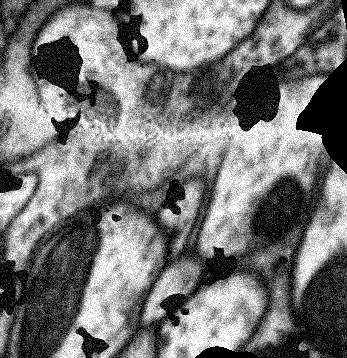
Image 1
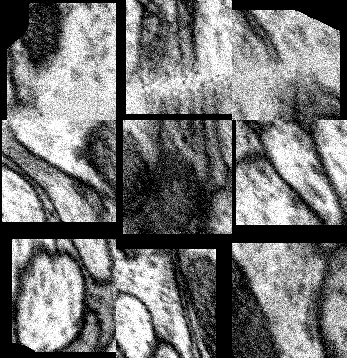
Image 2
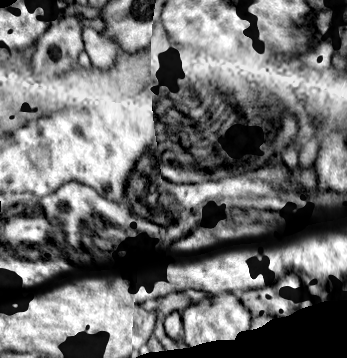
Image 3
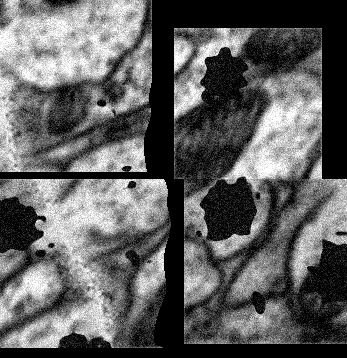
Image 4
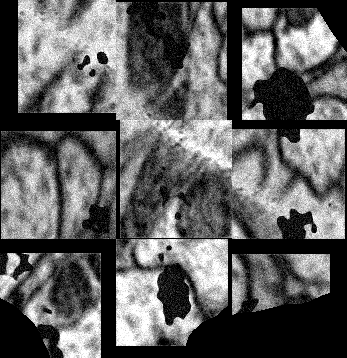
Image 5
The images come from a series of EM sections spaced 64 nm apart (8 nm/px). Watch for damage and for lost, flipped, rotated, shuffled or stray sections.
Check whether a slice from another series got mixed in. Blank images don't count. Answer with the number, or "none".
3

